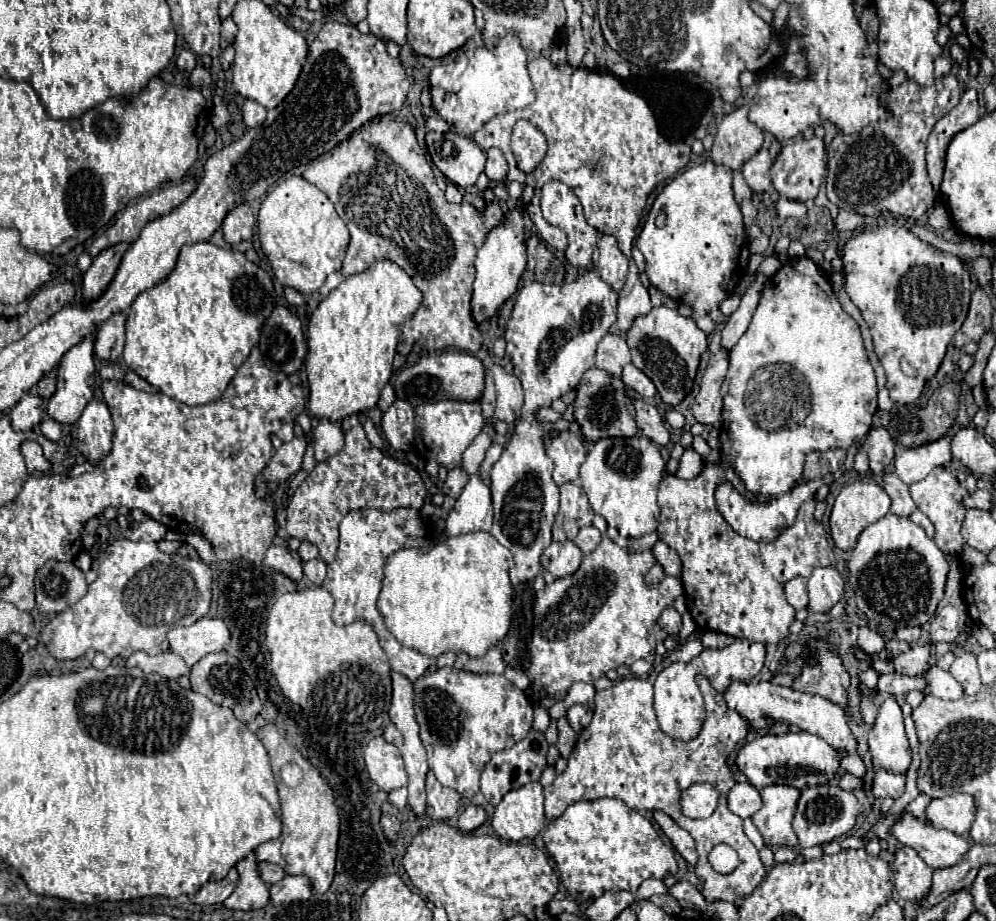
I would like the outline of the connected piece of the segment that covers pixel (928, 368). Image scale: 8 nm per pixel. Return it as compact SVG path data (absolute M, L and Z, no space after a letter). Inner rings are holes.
M883 226L849 238L843 248L843 272L845 290L851 302L861 310L861 316L871 330L875 354L879 356L879 362L887 374L891 400L897 404L915 402L921 396L927 380L935 376L947 346L967 318L971 300L969 272L965 270L961 258L935 250L933 246L915 238L903 226Z

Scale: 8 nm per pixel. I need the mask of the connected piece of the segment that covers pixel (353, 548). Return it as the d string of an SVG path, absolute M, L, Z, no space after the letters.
M397 508L393 512L381 512L381 510L355 510L349 512L341 524L339 524L339 548L335 560L329 564L327 578L323 582L323 588L327 588L335 598L333 608L333 622L337 626L351 624L353 620L363 618L365 622L371 622L381 648L385 650L391 670L403 674L411 682L415 682L419 676L427 672L427 668L437 664L437 658L425 656L413 648L401 646L393 634L387 630L383 616L377 608L379 592L383 590L383 566L387 558L399 550L407 548L427 548L429 546L429 530L425 520L421 518L419 510L415 508Z

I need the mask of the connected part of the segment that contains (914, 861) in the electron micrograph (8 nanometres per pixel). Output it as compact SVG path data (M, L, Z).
M903 846L897 850L893 864L893 884L903 900L919 904L931 892L931 876L933 868L929 868L913 848Z

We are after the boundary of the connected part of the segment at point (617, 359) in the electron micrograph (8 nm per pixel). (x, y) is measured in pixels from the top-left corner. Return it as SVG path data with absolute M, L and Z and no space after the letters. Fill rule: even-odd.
M605 334L603 340L599 342L597 356L595 356L595 366L609 372L611 376L619 378L621 370L631 362L631 354L625 342L625 336L621 334Z

